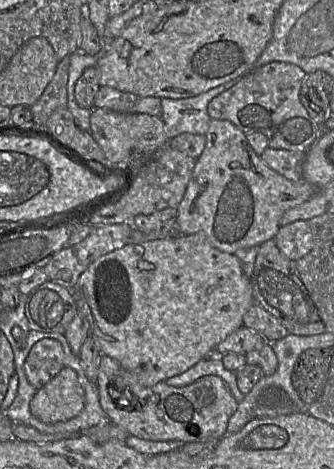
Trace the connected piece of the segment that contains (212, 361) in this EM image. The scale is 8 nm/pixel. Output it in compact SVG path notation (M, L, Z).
M215 354L200 360L185 372L166 379L165 383L173 387L182 387L208 375L219 376L227 384L237 403L243 399L244 394L241 393L237 386L235 372L226 369L221 357Z

